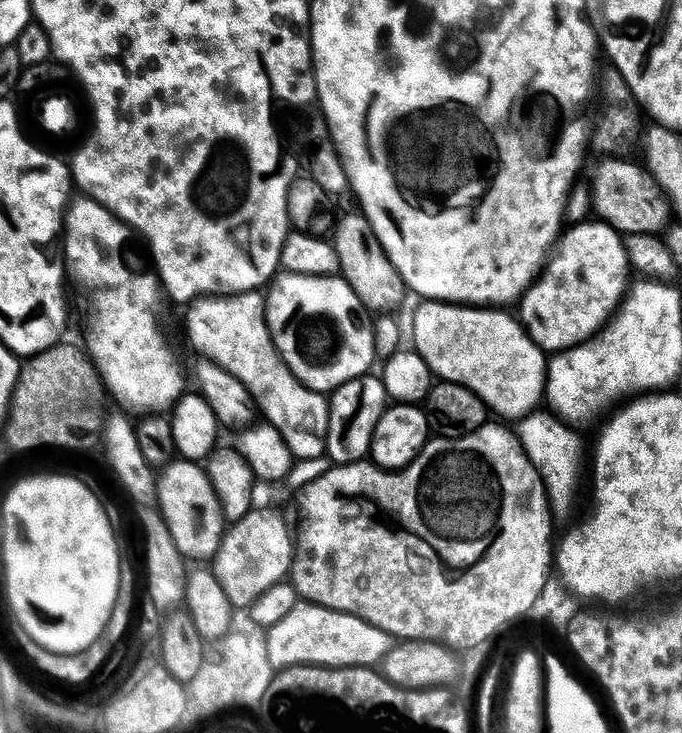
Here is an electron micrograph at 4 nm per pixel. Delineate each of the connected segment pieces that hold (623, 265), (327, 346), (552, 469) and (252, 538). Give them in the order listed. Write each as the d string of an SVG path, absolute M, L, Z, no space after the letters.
M595 223L580 224L577 228L570 229L565 236L563 233L554 255L547 261L546 267L541 271L538 279L525 291L519 301L519 319L534 343L539 348L544 349L545 353L559 354L591 340L612 320L629 289L628 270L630 271L630 263L621 233L609 223Z
M277 275L264 301L266 322L278 354L307 388L325 394L358 379L356 372L369 375L372 363L377 363L374 324L367 320L364 306L361 296L339 275Z
M529 414L519 421L518 439L529 462L537 469L543 481L543 488L548 493L548 503L553 513L569 508L572 500L571 494L575 492L580 480L580 464L584 446L580 442L580 436L575 432L575 427L569 426L565 421L555 415L536 416L540 414Z
M251 510L246 513L244 520L231 525L223 544L220 545L219 553L214 560L214 575L233 609L250 609L252 604L258 602L275 584L285 583L286 577L292 571L297 546L294 528L288 525L288 520L282 513L276 511Z

